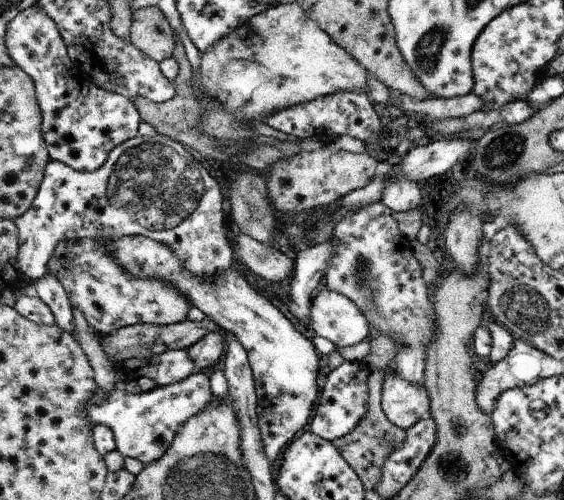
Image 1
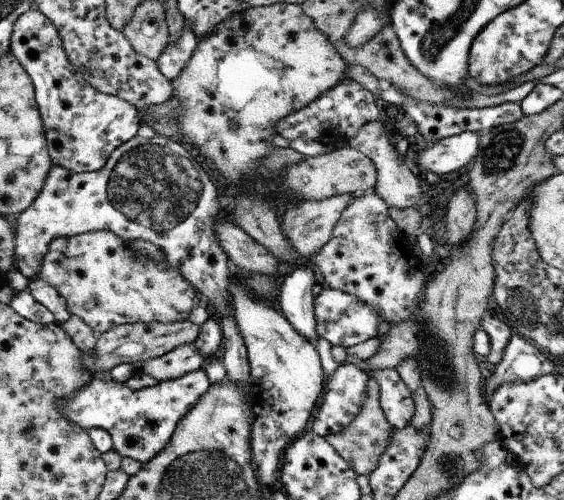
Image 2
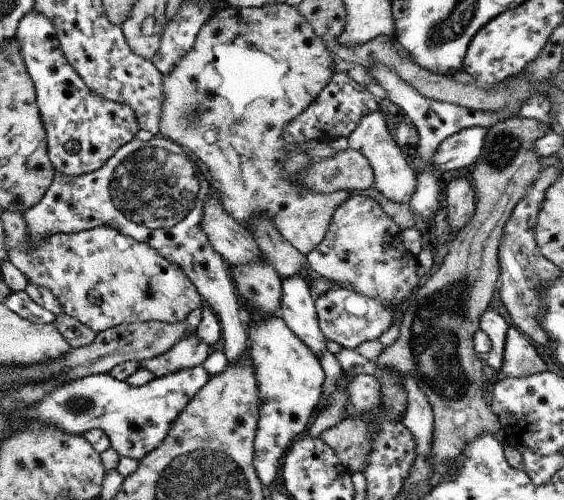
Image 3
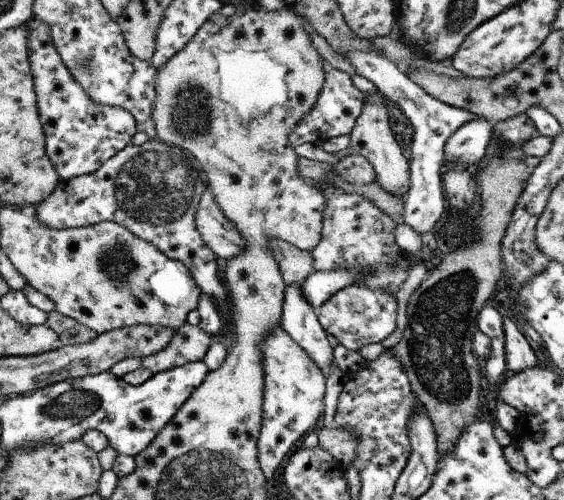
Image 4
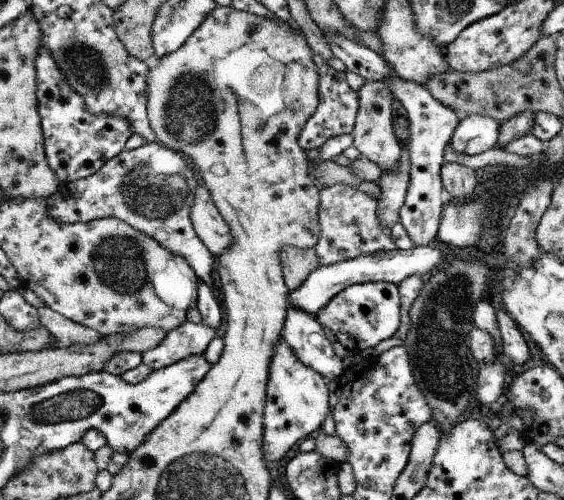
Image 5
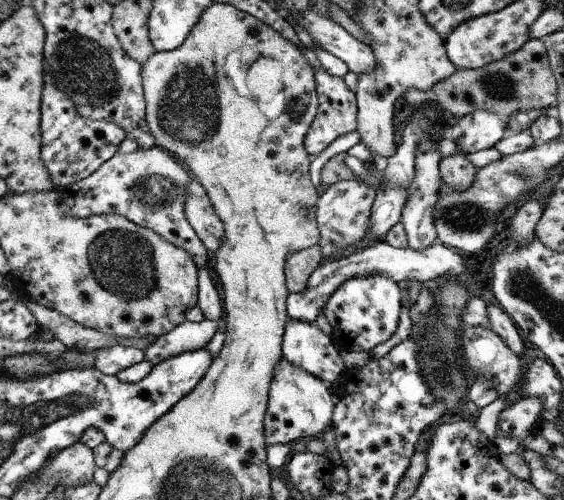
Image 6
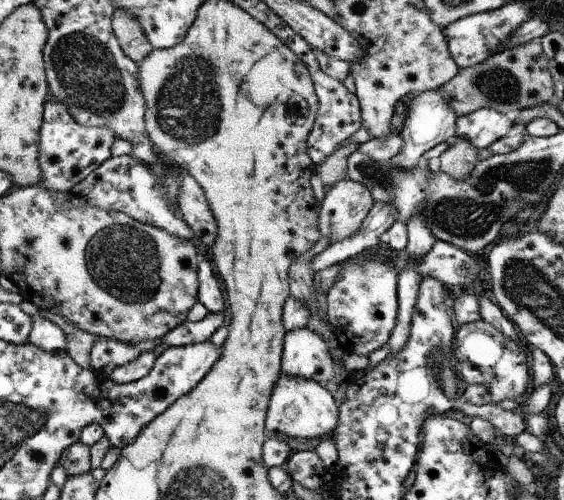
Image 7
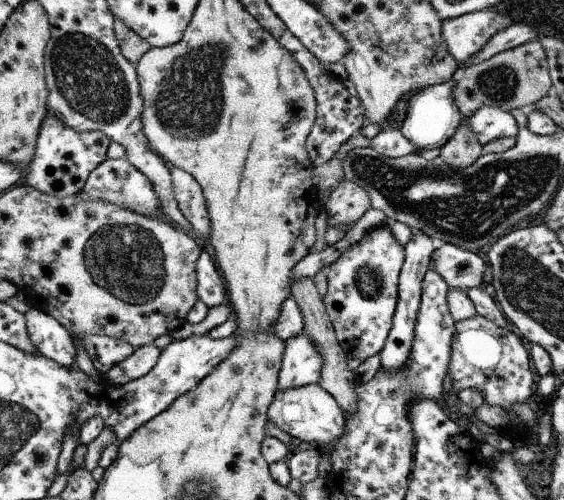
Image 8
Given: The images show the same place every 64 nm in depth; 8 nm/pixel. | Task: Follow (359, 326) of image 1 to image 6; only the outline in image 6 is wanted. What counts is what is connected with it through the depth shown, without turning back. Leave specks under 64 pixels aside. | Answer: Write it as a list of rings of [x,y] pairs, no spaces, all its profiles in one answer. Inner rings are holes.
[[[364,276],[346,280],[324,306],[323,313],[332,328],[334,344],[347,351],[367,352],[386,342],[398,328],[402,312],[399,284],[388,276]]]

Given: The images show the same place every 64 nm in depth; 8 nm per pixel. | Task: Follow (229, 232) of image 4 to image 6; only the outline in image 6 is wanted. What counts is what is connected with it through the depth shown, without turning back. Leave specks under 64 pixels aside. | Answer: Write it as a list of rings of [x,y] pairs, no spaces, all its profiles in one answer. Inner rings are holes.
[[[192,179],[188,184],[184,210],[190,226],[213,255],[224,242],[224,224],[216,214],[206,189],[196,180]]]

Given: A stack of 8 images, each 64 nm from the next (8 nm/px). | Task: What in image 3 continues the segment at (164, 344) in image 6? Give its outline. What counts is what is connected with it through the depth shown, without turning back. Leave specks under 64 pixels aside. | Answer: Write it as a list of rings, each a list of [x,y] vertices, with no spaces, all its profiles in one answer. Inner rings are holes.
[[[194,330],[194,332],[188,332],[168,352],[150,360],[141,360],[139,362],[140,368],[148,370],[156,378],[162,378],[162,376],[168,376],[168,374],[174,374],[174,372],[180,372],[180,370],[203,366],[212,350],[206,342],[202,342],[196,336],[196,330]]]

